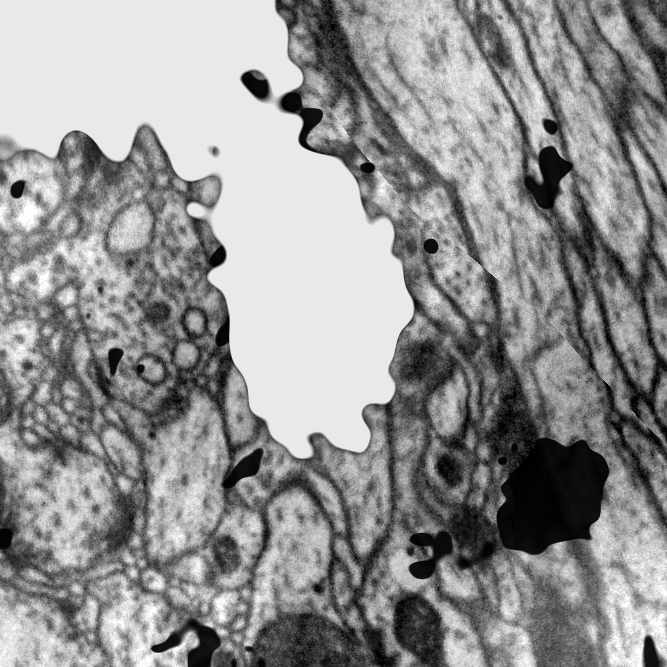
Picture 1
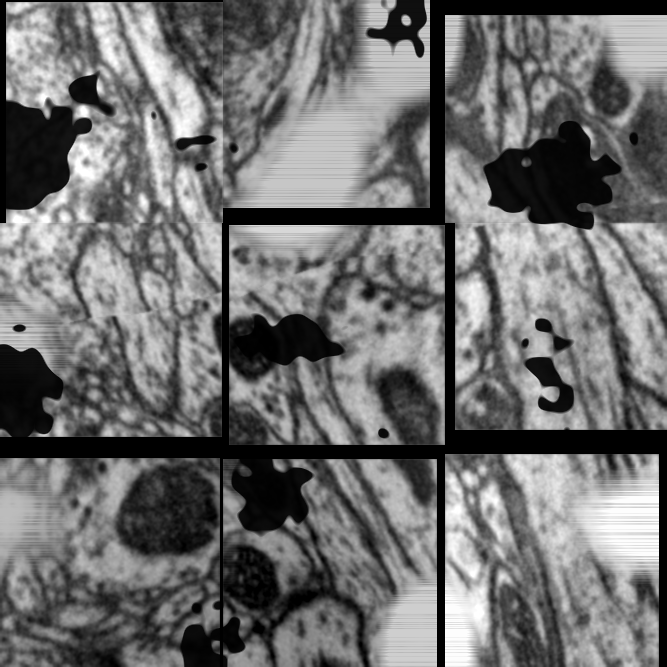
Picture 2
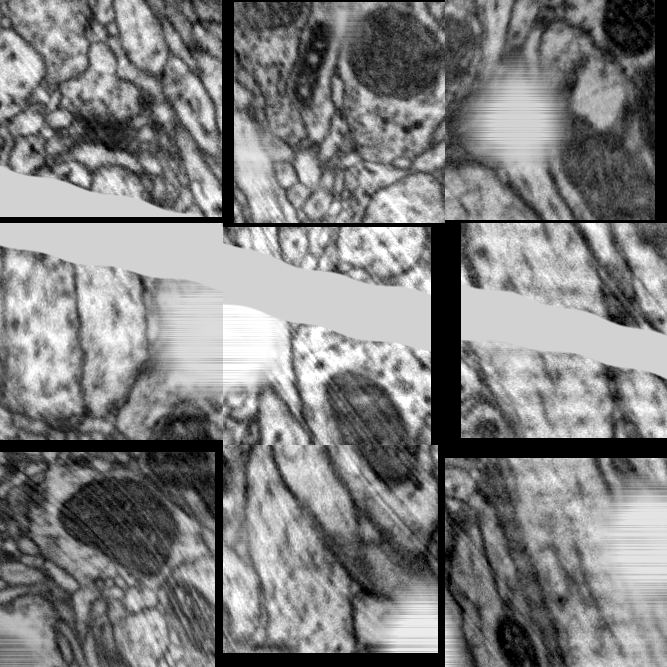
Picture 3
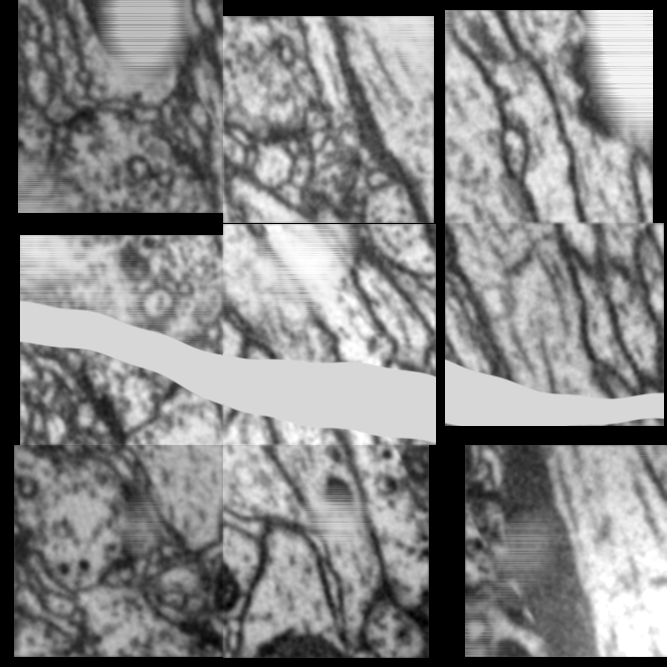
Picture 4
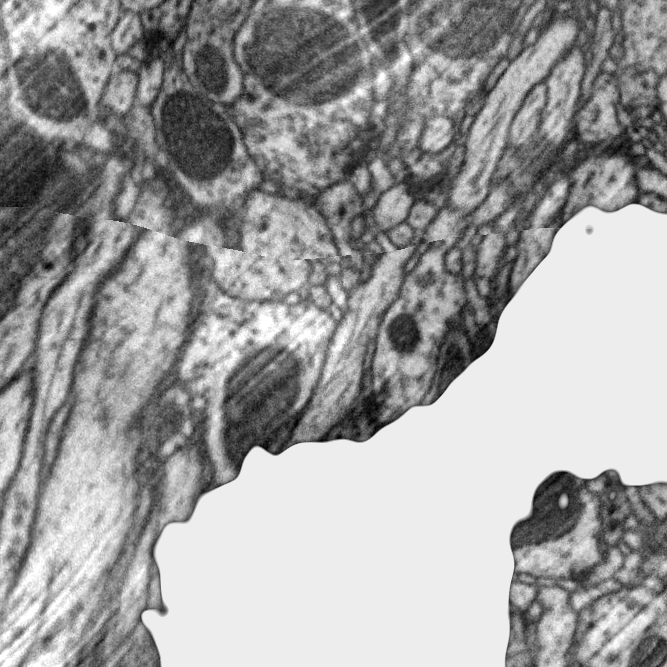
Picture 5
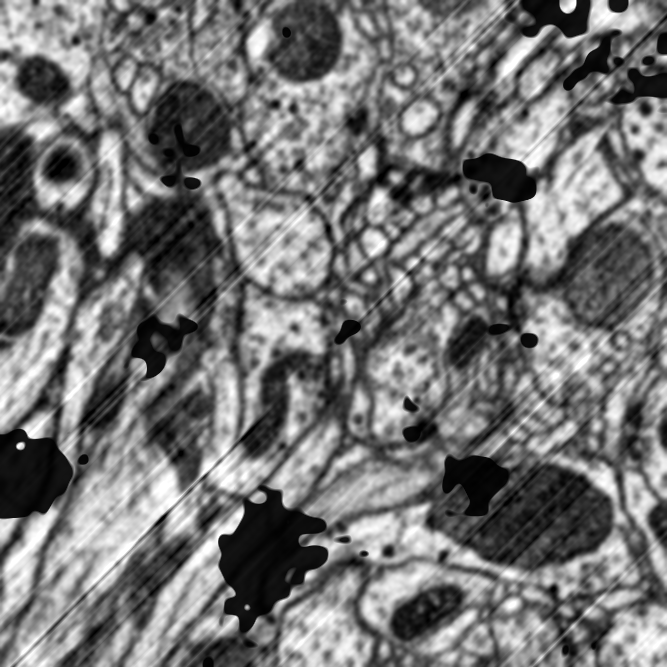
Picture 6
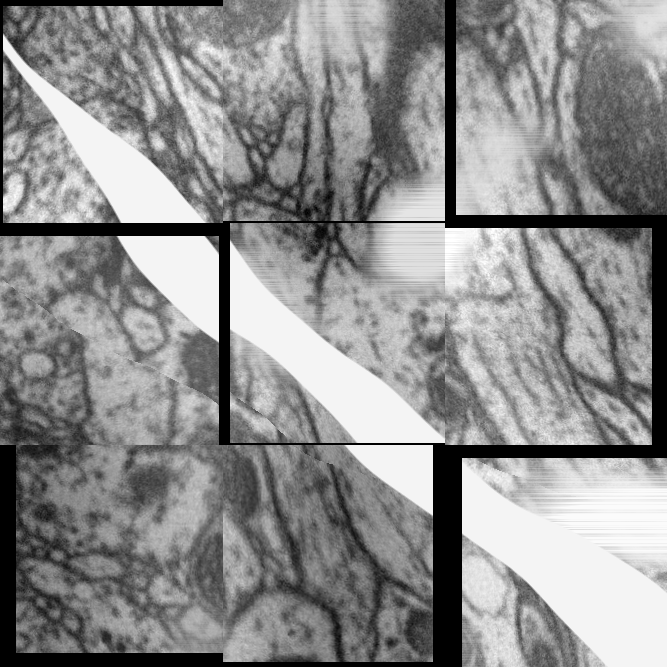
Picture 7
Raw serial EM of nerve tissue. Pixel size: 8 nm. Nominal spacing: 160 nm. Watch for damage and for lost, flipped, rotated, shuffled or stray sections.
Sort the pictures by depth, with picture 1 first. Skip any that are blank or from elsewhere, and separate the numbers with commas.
1, 4, 7, 2, 3, 5, 6

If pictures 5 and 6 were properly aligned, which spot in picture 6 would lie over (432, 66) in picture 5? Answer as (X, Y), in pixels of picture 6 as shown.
(412, 40)

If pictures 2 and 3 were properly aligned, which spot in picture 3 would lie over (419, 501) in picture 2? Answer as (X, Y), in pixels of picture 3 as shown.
(391, 478)

